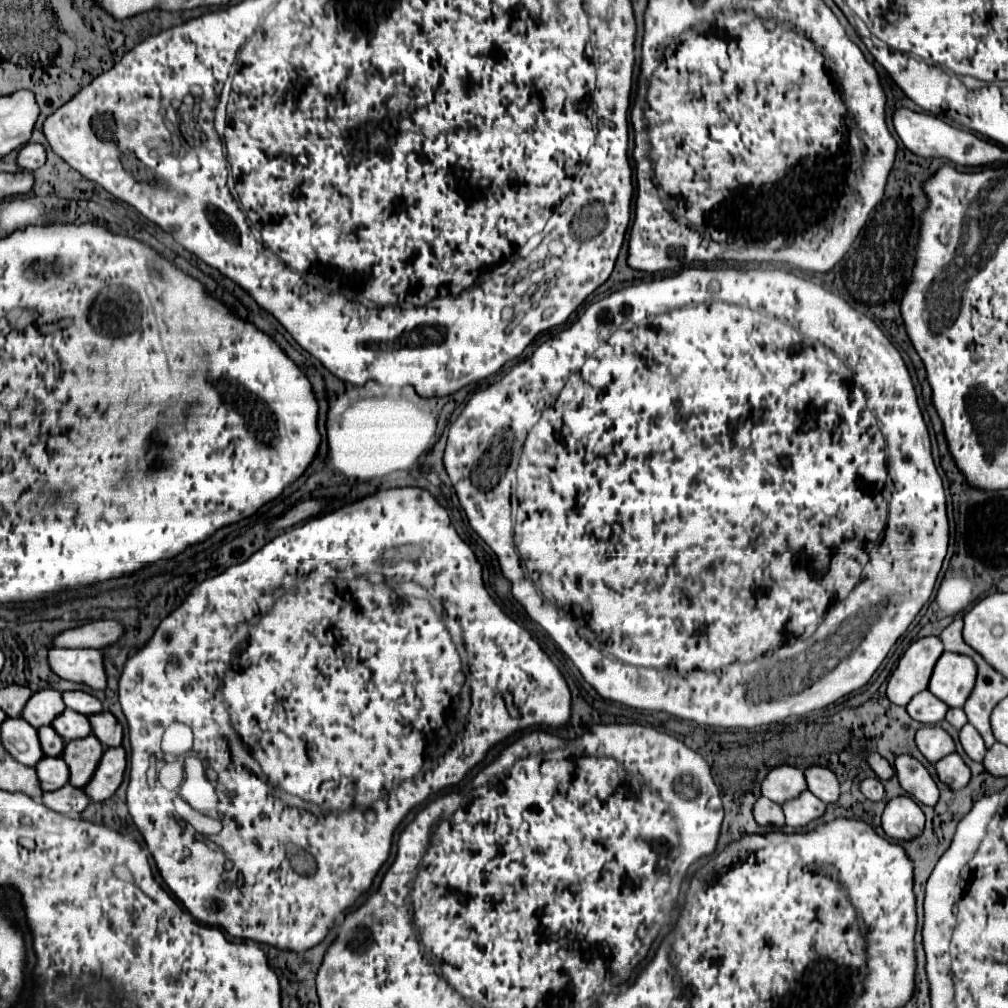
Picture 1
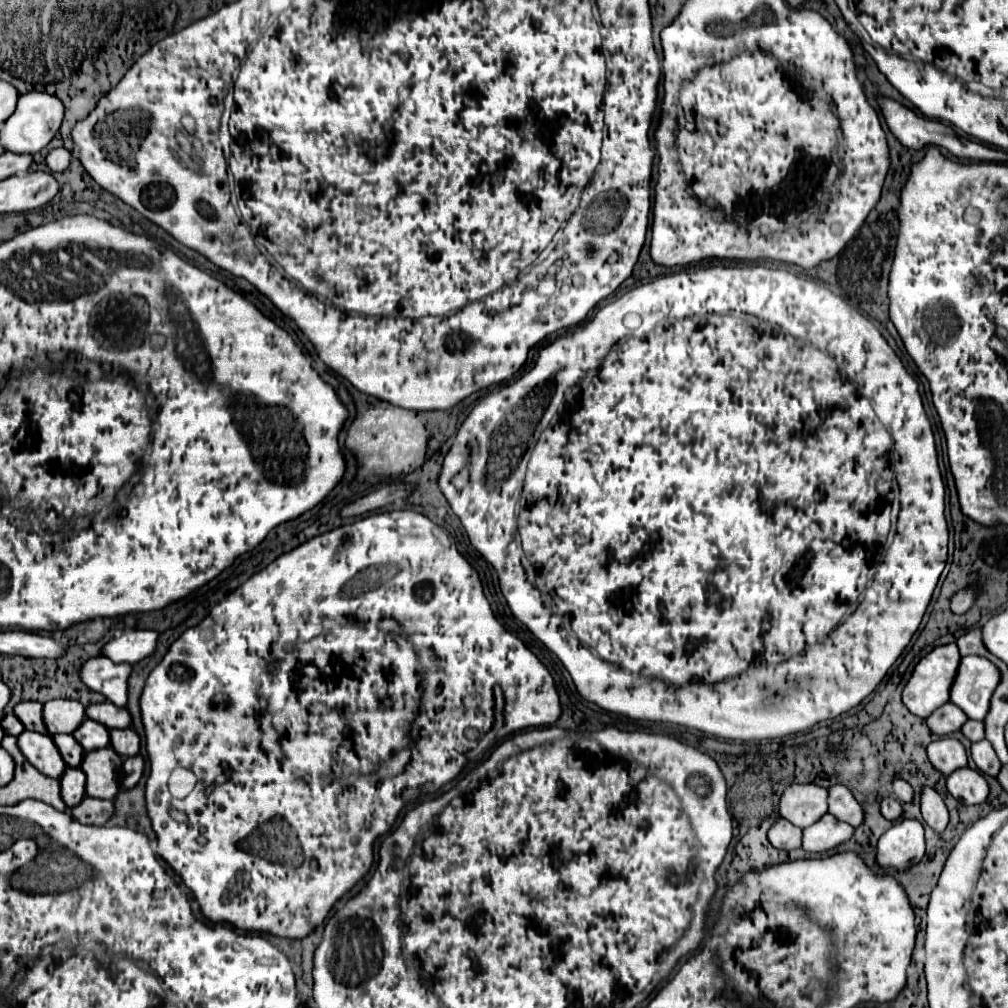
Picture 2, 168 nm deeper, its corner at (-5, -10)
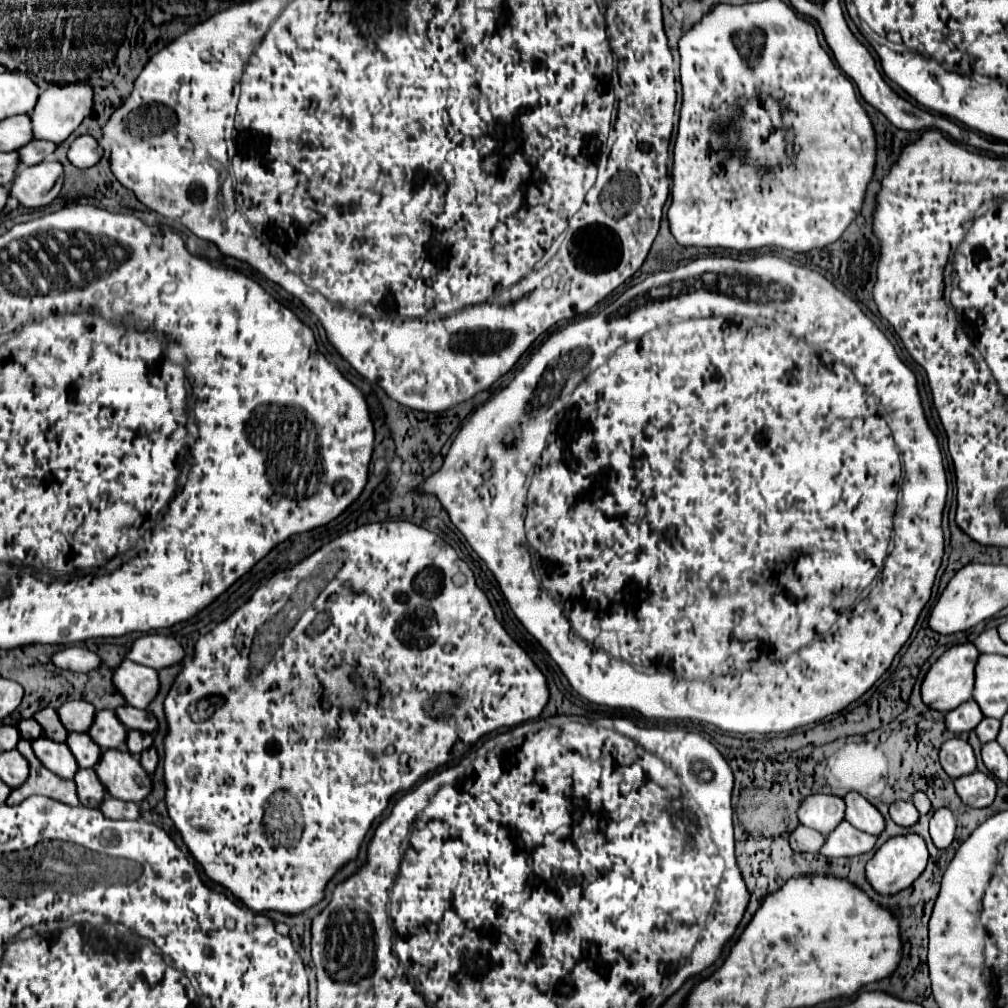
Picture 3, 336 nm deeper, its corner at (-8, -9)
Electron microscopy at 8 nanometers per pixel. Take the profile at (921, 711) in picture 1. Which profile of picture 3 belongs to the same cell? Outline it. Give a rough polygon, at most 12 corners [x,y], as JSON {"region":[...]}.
{"region":[[966,701],[944,715],[952,733],[972,731],[982,721],[976,701]]}

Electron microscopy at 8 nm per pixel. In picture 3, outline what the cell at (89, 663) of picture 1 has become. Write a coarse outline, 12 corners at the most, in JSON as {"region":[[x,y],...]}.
{"region":[[128,659],[112,681],[128,705],[146,709],[158,671]]}

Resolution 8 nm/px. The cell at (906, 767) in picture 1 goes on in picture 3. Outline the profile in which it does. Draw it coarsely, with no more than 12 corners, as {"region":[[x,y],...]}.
{"region":[[936,809],[930,837],[938,849],[950,847],[956,821],[950,809]]}

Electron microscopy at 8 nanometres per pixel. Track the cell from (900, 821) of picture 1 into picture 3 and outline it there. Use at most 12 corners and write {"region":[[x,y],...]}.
{"region":[[920,835],[890,837],[866,863],[882,895],[910,887],[926,869]]}

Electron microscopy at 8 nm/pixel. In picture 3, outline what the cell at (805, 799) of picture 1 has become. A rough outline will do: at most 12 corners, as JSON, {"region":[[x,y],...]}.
{"region":[[842,821],[826,835],[820,853],[854,857],[868,853],[876,837]]}

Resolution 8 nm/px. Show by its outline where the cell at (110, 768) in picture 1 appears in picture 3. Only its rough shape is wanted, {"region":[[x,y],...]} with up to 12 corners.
{"region":[[154,747],[140,755],[140,765],[146,773],[154,773],[158,753]]}

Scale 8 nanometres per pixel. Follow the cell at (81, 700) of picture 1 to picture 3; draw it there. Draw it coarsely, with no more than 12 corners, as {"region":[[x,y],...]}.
{"region":[[130,705],[114,709],[128,729],[156,731],[152,713]]}

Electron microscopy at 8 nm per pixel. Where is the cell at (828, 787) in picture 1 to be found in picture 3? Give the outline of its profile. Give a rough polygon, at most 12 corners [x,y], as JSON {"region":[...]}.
{"region":[[860,793],[844,797],[846,821],[870,835],[884,831],[884,817]]}

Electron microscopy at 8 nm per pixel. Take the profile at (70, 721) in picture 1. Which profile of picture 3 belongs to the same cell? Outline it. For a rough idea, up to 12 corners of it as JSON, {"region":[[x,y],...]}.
{"region":[[98,711],[88,729],[102,749],[124,747],[128,729],[114,711]]}

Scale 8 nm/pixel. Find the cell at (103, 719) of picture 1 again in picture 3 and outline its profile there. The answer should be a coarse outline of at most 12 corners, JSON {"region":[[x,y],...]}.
{"region":[[130,731],[126,749],[140,755],[152,745],[152,735],[144,731]]}

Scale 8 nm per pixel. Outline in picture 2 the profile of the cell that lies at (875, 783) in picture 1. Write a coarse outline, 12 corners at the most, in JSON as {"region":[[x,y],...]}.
{"region":[[883,798],[881,814],[895,822],[903,806],[895,798]]}

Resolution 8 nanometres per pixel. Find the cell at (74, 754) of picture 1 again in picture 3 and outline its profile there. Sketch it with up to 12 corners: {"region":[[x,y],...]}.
{"region":[[104,751],[94,771],[106,791],[140,803],[152,789],[128,751]]}

